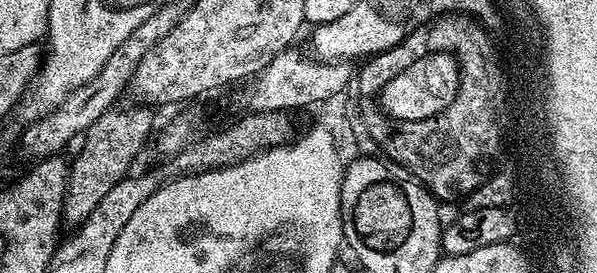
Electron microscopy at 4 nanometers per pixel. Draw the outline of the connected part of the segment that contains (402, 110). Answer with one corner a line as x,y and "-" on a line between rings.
430,52
426,57
414,60
410,68
398,73
394,80
385,84
378,95
378,102
387,117
397,118
400,122
426,120
450,105
460,78
461,67
451,53

